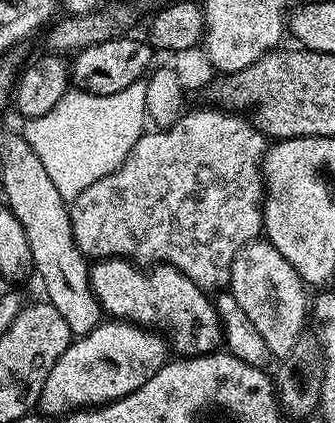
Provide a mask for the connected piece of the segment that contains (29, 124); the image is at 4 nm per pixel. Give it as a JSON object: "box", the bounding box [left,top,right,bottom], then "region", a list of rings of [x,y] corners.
{"box":[23,80,147,203],"region":[[[147,80],[131,83],[115,95],[91,95],[74,88],[63,95],[47,115],[24,122],[23,135],[39,155],[51,183],[67,203],[73,202],[87,187],[111,175],[127,159],[131,147],[147,129]]]}

